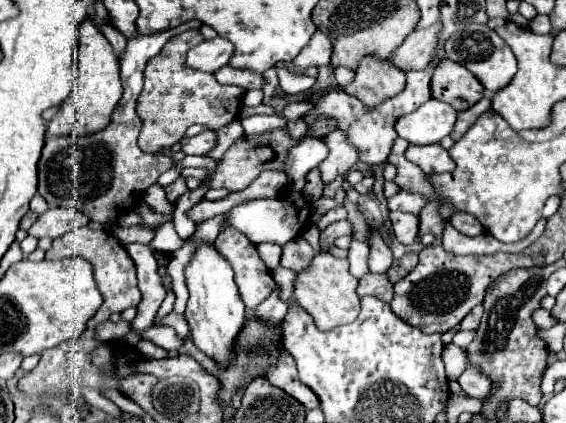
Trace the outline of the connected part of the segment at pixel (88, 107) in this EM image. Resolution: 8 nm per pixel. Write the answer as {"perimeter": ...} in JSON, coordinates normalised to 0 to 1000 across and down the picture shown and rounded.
{"perimeter":[[[147,50],[140,64],[140,111],[136,111],[136,201],[125,225],[111,239],[108,262],[83,291],[87,319],[168,319],[196,291],[196,267],[214,239],[217,206],[210,187],[210,139],[200,130],[200,111],[178,78],[178,69],[161,50]]]}

